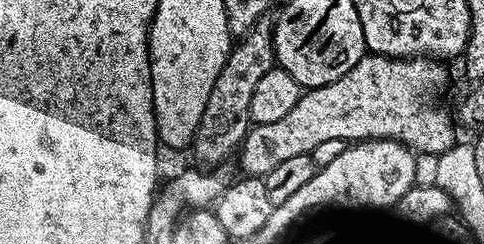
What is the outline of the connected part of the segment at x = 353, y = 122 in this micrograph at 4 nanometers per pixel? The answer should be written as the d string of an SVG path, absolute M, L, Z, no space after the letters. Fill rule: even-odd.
M379 54L359 55L338 79L331 80L329 84L322 84L319 88L303 91L296 104L282 118L247 127L246 136L244 132L240 140L243 168L241 171L247 176L265 177L266 172L272 170L272 166L276 166L279 160L295 156L298 152L309 153L314 150L310 148L316 147L317 144L326 144L329 140L357 142L367 138L391 137L401 140L403 144L419 153L447 152L456 142L454 120L446 113L445 106L438 104L437 98L434 97L438 88L446 84L446 68L434 60L437 59L426 54L415 54L409 58Z

